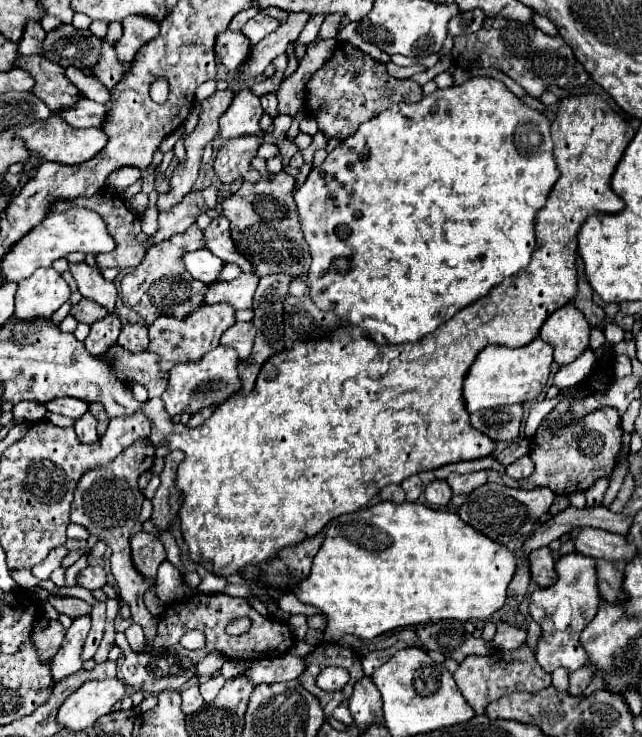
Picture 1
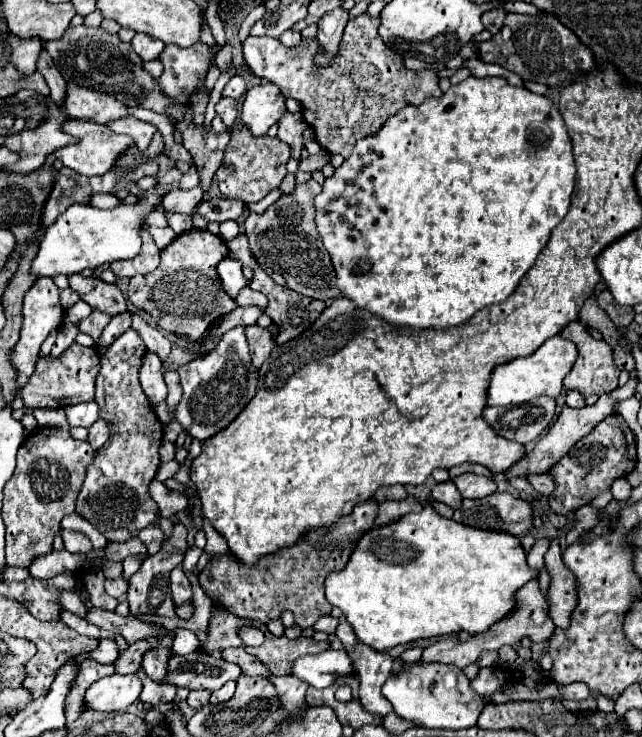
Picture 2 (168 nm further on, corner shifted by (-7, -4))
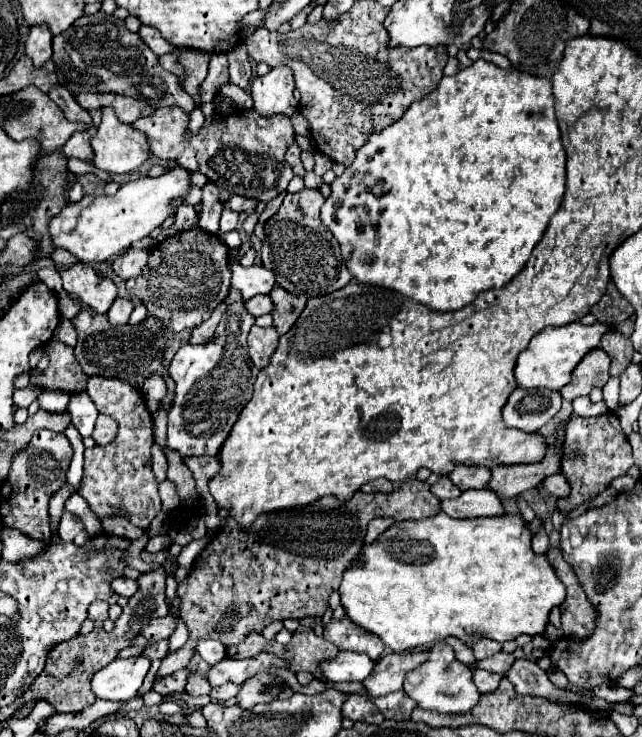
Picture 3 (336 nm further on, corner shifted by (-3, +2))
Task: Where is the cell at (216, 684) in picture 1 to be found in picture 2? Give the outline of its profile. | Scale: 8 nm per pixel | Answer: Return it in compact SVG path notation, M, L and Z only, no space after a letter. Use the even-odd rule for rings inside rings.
M227 681L221 689L217 689L217 691L211 693L211 703L223 703L223 701L227 701L233 693L235 693L235 681Z

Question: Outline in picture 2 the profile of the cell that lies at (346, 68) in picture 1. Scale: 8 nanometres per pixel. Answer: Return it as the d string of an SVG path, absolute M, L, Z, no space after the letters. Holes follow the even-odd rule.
M367 13L347 23L339 53L327 67L315 67L313 55L317 41L301 41L299 47L287 49L279 39L247 37L243 57L251 73L275 83L285 99L295 99L305 109L303 117L313 127L315 139L327 153L351 155L357 139L375 133L391 115L405 105L419 105L427 97L441 97L439 77L435 71L407 71L403 59L395 55L377 35L379 19Z

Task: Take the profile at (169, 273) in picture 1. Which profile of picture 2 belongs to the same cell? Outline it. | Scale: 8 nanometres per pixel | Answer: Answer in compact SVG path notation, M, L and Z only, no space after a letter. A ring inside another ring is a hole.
M199 229L185 231L161 251L161 263L155 271L131 279L127 291L129 301L149 313L159 329L199 339L215 319L237 307L235 301L225 295L215 275L215 267L223 257L227 257L227 247L221 237Z

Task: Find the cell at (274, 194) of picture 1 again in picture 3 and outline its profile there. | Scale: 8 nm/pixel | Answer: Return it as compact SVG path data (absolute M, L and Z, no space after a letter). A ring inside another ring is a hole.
M305 187L295 195L287 193L279 211L265 223L269 245L261 249L263 267L271 269L277 277L277 285L293 295L327 295L345 287L353 279L345 265L337 239L319 217L319 209L323 203L325 199L317 189Z

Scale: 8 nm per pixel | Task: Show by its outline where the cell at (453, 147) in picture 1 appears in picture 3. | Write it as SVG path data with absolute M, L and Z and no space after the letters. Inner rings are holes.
M477 59L473 65L461 69L457 75L453 77L445 75L439 87L425 99L411 105L411 109L407 109L399 121L395 121L381 133L371 135L367 145L359 149L355 163L347 167L345 173L333 181L331 189L333 193L321 209L321 219L339 241L347 267L351 265L349 267L351 275L357 281L367 281L371 285L383 285L395 289L435 311L455 311L459 307L465 307L479 293L507 285L523 269L533 247L543 237L549 219L561 205L565 193L565 149L561 143L553 111L551 81L519 69L501 69L485 59Z

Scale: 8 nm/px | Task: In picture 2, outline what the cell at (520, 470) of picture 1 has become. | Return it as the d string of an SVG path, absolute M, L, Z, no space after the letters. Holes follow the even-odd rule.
M541 473L541 475L527 475L527 481L529 481L531 487L533 487L537 493L541 493L543 497L551 495L551 491L553 491L553 487L555 487L551 475L547 475L547 473Z

